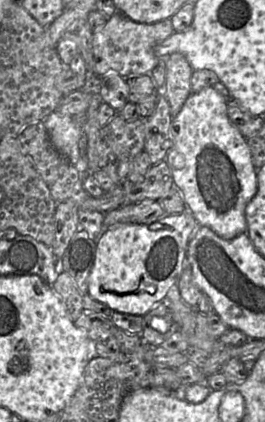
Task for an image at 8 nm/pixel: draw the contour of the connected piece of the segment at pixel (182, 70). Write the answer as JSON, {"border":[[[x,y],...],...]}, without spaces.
{"border":[[[177,52],[170,54],[165,59],[165,63],[164,95],[169,104],[171,116],[175,117],[192,93],[191,76],[194,70],[185,56]]]}

